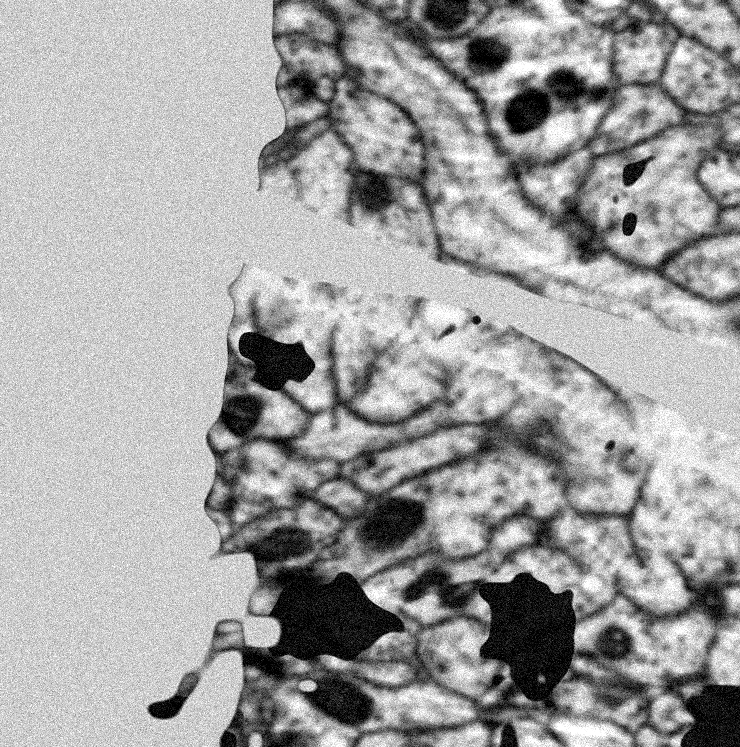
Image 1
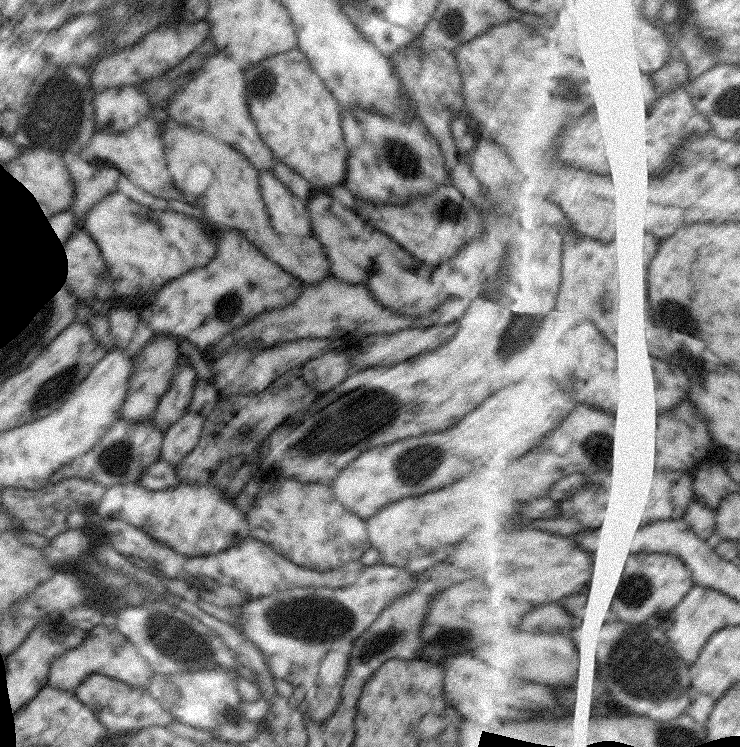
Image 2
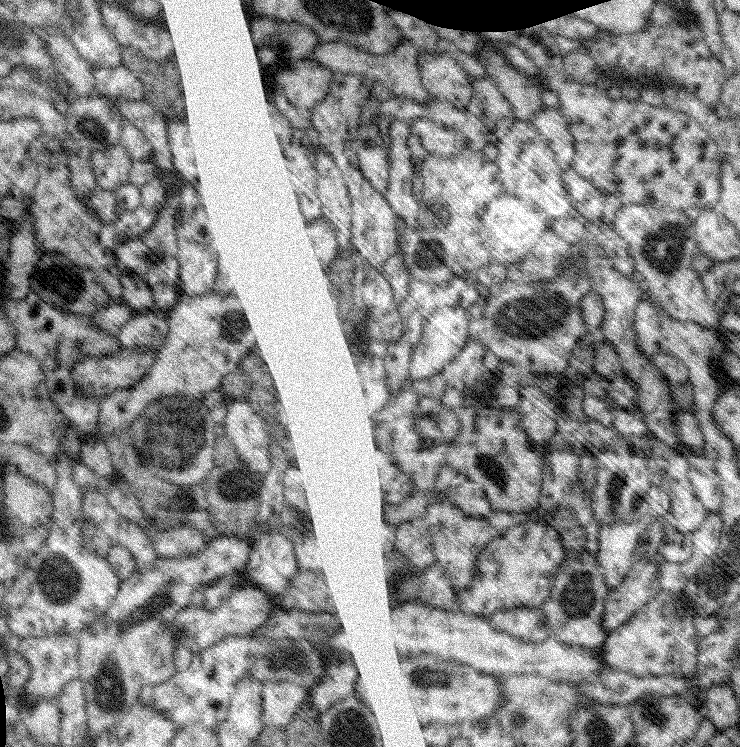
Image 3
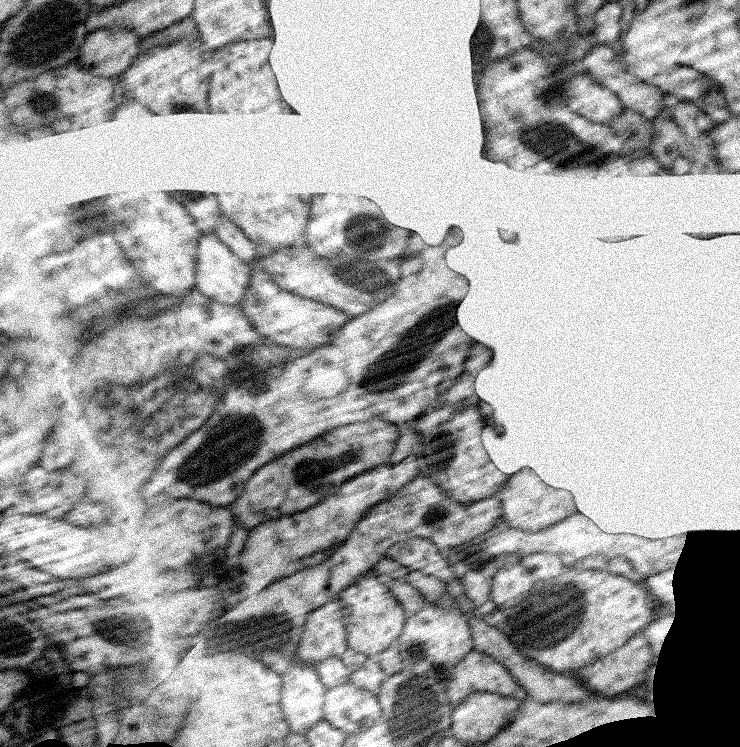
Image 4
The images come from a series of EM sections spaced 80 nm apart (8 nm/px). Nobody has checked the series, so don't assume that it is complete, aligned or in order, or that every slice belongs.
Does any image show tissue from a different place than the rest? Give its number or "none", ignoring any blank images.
3

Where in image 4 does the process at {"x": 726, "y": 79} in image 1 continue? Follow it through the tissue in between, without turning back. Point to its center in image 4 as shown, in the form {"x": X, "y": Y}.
{"x": 547, "y": 4}

